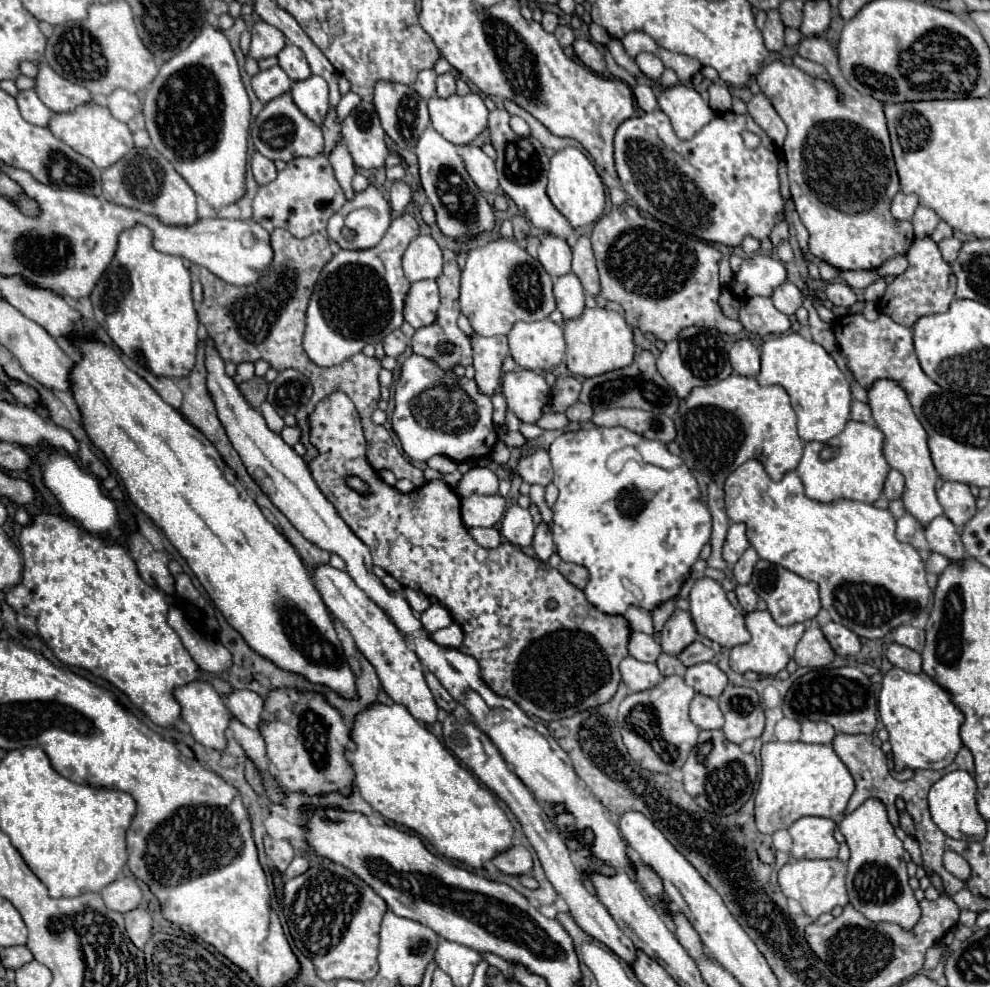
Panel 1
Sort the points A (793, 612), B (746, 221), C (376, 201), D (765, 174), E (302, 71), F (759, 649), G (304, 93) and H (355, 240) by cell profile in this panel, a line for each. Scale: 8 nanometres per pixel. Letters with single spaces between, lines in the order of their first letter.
A
B D
C H
E
F
G

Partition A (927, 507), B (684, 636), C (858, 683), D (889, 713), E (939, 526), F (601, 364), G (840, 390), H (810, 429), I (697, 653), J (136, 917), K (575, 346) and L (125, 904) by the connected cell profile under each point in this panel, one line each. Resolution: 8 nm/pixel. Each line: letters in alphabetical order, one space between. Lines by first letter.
A
B
C
D
E
F K
G H
I
J
L

